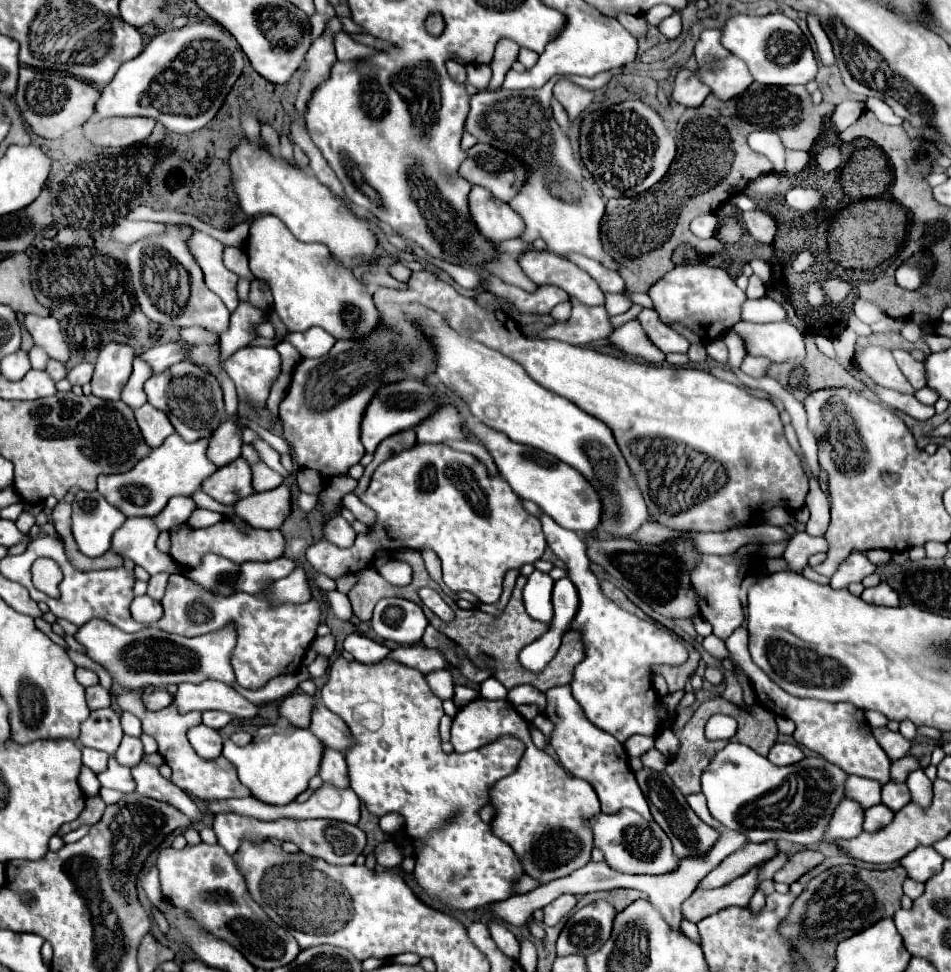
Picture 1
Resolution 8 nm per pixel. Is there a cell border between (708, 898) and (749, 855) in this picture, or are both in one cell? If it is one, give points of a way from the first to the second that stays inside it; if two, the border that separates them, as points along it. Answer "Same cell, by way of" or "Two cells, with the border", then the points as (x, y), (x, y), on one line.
Two cells, with the border (698, 888), (716, 889), (724, 887), (731, 883), (731, 881), (747, 874), (751, 869), (759, 869)

